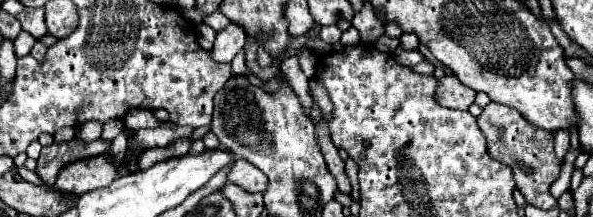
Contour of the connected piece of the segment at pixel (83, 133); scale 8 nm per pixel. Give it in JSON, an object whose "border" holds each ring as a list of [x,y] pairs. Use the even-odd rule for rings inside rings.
{"border":[[[89,121],[89,123],[83,123],[77,131],[77,139],[81,141],[97,141],[101,137],[101,123],[97,121]]]}

